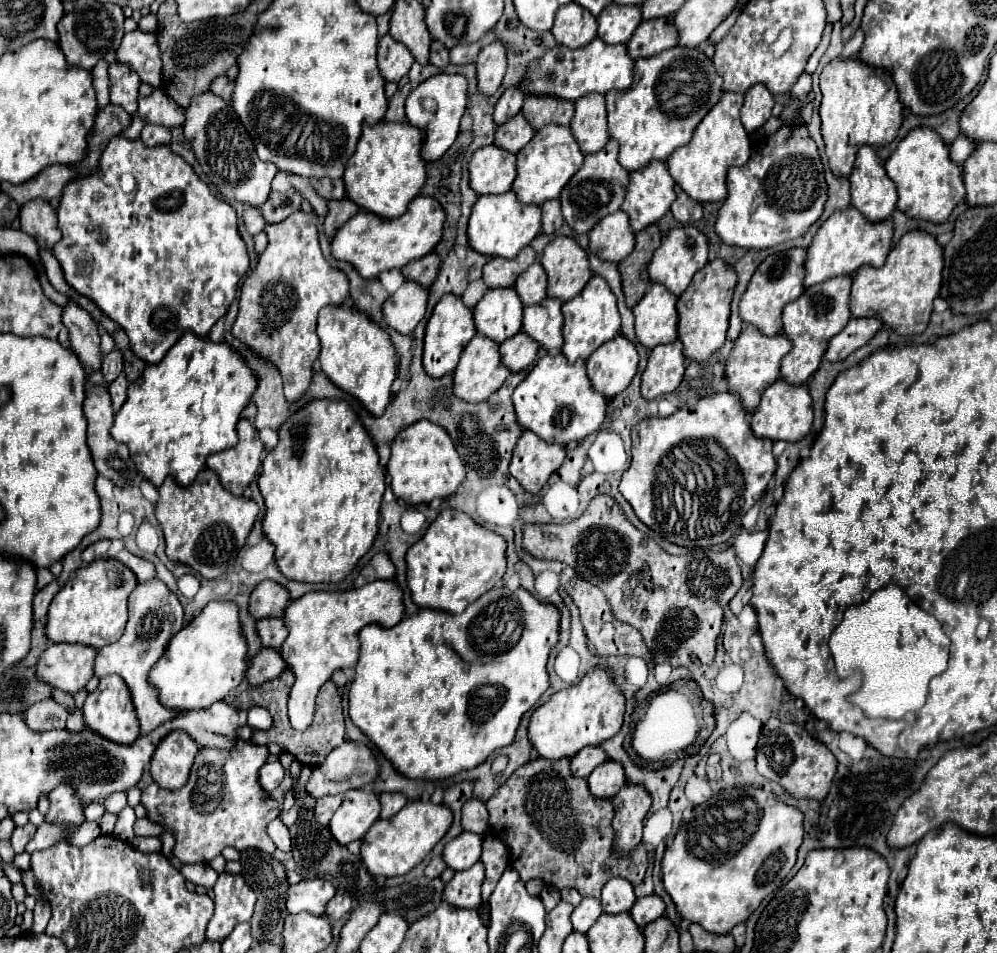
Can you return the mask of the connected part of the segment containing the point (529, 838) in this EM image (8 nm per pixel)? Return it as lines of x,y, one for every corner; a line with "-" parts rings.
536,759
522,765
500,789
496,789
486,801
486,807
490,825
498,829
496,837
510,847
510,865
524,883
542,879
556,889
576,889
582,897
600,897
600,889
612,877
628,879
632,885
644,879
648,867
644,845
622,859
612,853
612,801
594,797
588,791
586,779
578,779
570,773
568,759

